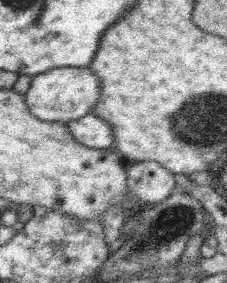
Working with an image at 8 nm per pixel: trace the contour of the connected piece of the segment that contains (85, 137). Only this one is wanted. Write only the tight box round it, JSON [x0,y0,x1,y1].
[66,112,114,149]

